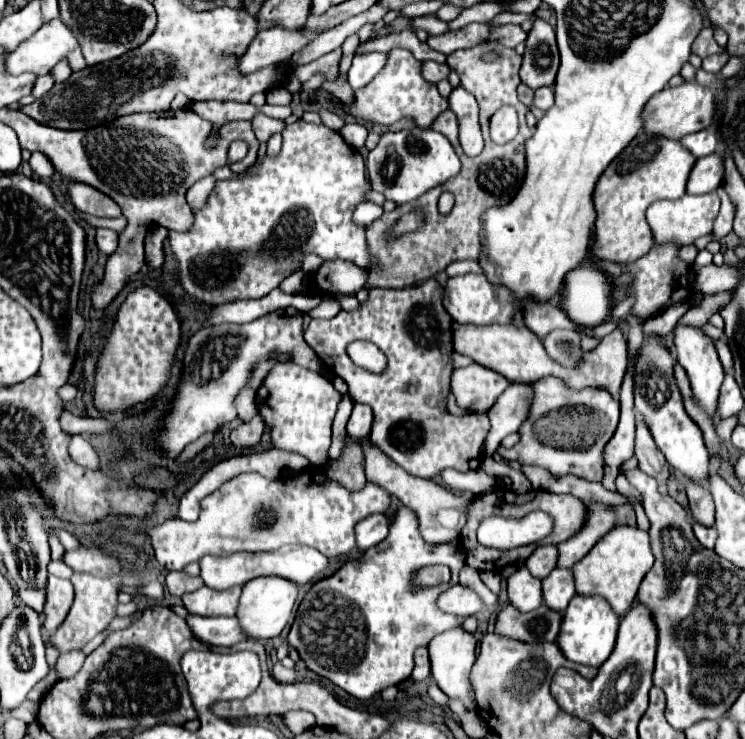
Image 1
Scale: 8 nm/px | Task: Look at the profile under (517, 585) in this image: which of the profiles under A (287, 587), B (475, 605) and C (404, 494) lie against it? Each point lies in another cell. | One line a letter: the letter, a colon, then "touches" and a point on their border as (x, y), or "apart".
A: apart
B: apart
C: apart

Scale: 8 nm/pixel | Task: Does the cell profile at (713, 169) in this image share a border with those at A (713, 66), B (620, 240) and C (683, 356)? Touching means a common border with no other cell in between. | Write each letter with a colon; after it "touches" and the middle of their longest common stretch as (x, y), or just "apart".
A: apart
B: touches (688, 175)
C: apart

